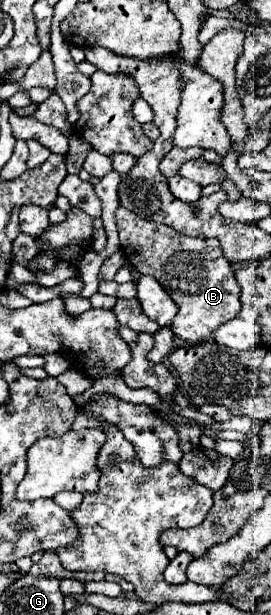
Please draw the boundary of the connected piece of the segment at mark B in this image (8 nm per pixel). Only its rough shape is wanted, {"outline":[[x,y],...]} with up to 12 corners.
{"outline":[[115,218],[121,250],[177,304],[175,336],[209,338],[239,314],[217,238]]}

